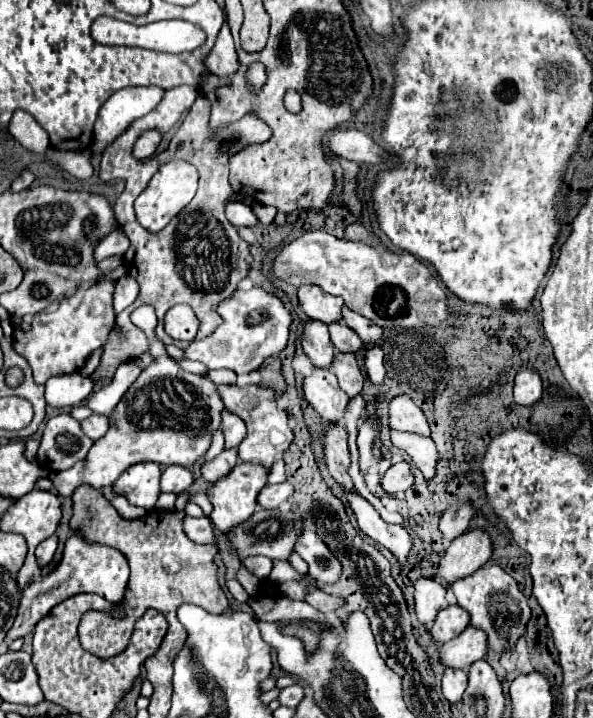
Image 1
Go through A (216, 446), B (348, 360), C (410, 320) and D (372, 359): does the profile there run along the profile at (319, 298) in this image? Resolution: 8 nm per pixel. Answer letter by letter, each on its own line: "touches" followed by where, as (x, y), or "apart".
A: apart
B: apart
C: touches (325, 292)
D: apart

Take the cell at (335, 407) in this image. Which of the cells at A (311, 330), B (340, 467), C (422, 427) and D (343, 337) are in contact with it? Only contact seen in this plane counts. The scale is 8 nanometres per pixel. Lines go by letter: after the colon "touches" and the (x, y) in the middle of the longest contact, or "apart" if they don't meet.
A: touches (321, 368)
B: touches (335, 425)
C: apart
D: apart

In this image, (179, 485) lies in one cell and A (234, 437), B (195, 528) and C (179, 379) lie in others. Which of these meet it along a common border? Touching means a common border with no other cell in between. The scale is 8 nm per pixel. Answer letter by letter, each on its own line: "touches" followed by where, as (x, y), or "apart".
A: apart
B: apart
C: touches (179, 464)

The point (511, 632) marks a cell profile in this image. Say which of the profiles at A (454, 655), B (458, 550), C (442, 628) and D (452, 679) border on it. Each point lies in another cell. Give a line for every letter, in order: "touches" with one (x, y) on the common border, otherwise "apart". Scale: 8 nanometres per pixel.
A: touches (483, 631)
B: touches (469, 574)
C: touches (466, 610)
D: apart

